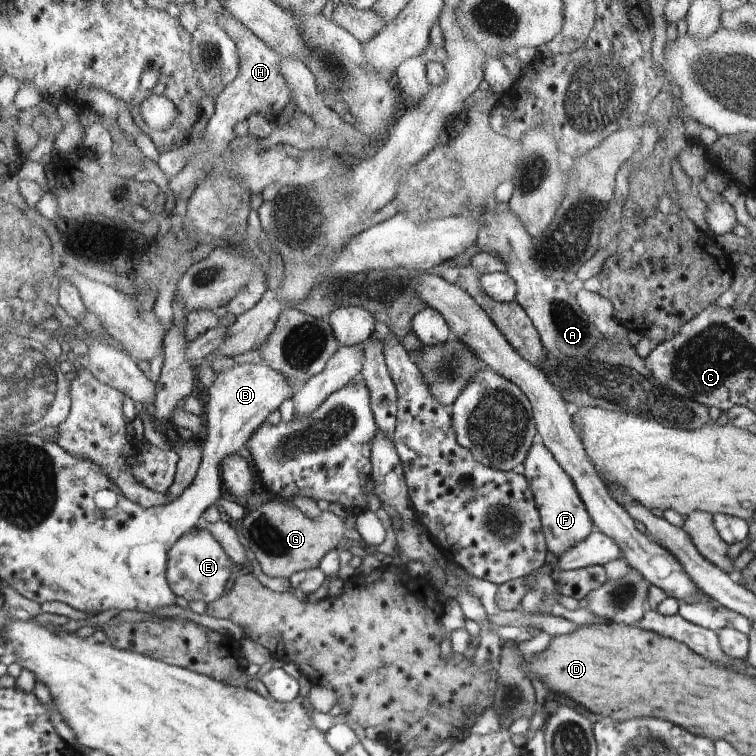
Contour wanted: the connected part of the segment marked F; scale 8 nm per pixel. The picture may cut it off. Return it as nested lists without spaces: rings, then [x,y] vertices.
[[[543,442],[534,444],[526,456],[524,475],[530,480],[531,490],[540,515],[542,516],[543,530],[546,534],[548,550],[557,557],[566,550],[573,548],[582,540],[585,540],[596,528],[594,520],[579,494],[574,480],[559,464],[550,448]]]

